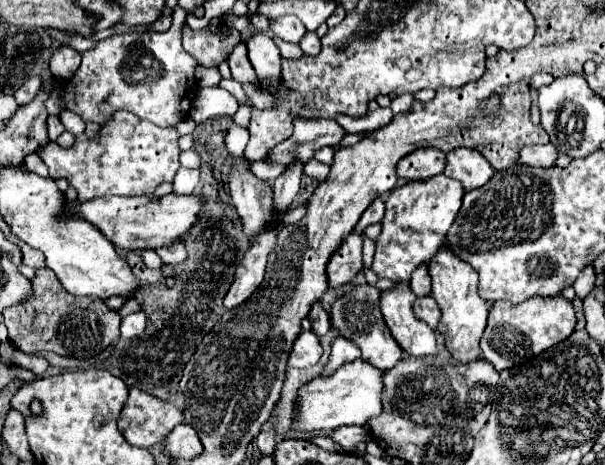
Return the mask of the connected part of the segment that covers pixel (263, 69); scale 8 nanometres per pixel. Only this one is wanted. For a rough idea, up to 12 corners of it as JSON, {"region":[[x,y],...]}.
{"region":[[267,34],[245,42],[257,72],[257,86],[267,90],[281,74],[279,48]]}

